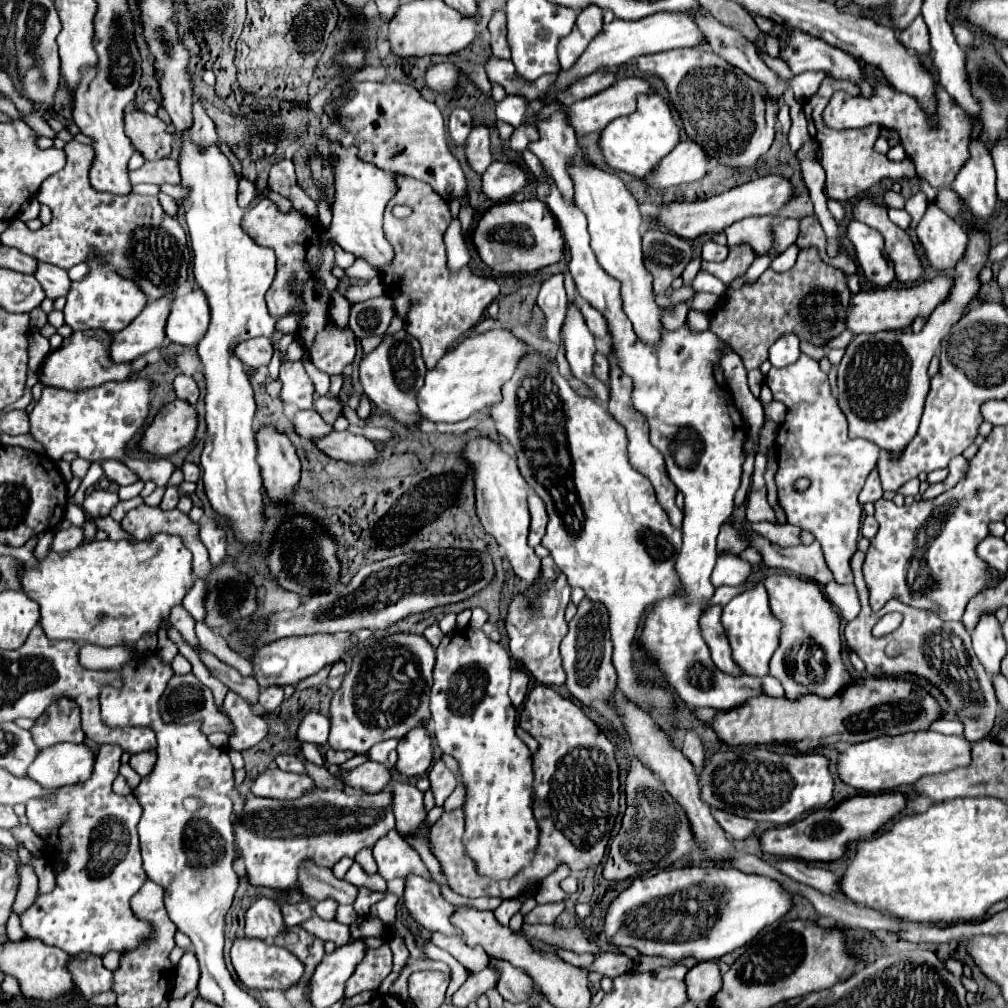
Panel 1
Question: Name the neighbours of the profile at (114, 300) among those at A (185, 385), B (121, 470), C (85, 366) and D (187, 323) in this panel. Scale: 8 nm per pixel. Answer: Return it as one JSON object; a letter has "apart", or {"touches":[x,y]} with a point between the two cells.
{"A":"apart","B":"apart","C":{"touches":[85,330]},"D":"apart"}

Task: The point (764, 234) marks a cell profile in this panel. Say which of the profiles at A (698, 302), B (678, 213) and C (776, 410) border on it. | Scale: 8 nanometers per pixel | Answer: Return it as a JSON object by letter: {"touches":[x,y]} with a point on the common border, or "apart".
{"A":"apart","B":{"touches":[746,218]},"C":"apart"}

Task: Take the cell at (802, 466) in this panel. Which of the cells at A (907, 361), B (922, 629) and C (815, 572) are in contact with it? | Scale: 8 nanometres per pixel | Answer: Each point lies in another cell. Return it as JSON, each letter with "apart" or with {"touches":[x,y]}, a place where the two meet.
{"A":{"touches":[848,425]},"B":{"touches":[850,567]},"C":{"touches":[824,558]}}

